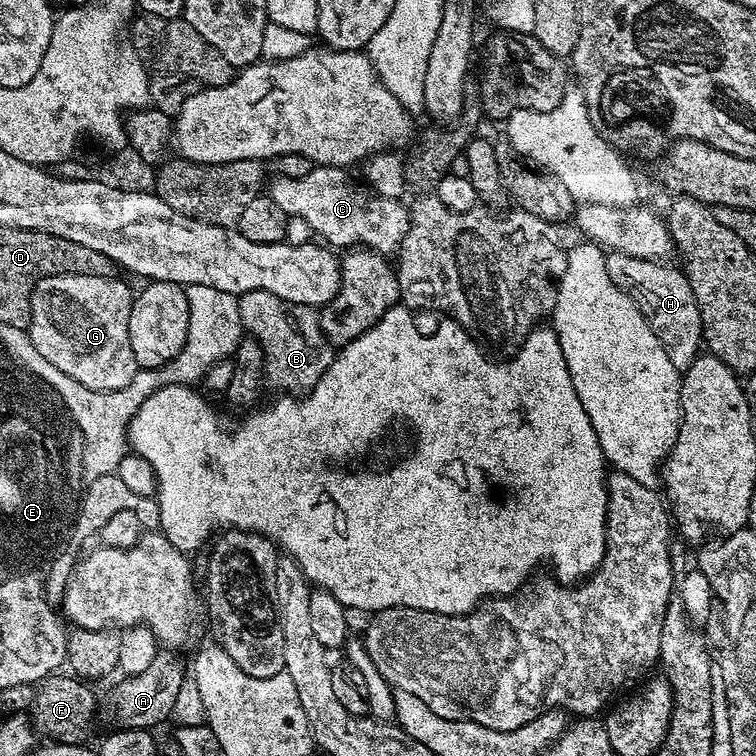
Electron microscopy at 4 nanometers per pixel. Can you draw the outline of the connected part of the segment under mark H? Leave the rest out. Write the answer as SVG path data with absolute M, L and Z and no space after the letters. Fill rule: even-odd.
M609 251L607 257L610 278L621 288L631 289L648 325L654 334L658 334L670 362L674 362L674 366L683 374L695 362L696 357L701 355L704 338L698 302L694 298L694 290L690 290L687 275L679 267L671 268L668 262L643 260L614 251Z

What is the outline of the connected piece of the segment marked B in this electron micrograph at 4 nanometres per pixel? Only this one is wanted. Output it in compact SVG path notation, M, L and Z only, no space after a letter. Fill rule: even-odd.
M266 290L241 292L238 299L245 333L258 341L264 351L267 383L271 387L273 384L280 394L307 394L316 388L334 359L334 345L322 330L319 311L311 304L297 308ZM296 312L300 312L300 316Z

